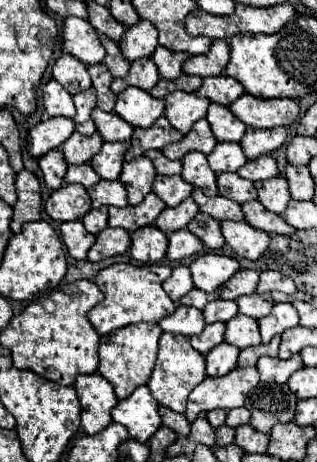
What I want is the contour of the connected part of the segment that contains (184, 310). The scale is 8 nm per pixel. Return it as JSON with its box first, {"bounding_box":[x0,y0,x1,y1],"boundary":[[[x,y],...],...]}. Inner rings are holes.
{"bounding_box":[159,304,205,336],"boundary":[[[179,304],[175,314],[163,318],[159,322],[159,326],[165,330],[165,332],[173,332],[173,334],[181,334],[181,336],[195,336],[195,334],[201,334],[203,328],[205,328],[205,318],[203,318],[203,312],[193,308],[193,306],[183,306]]]}

